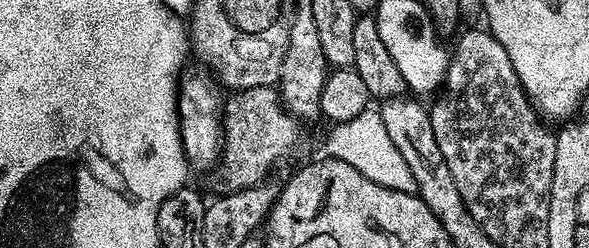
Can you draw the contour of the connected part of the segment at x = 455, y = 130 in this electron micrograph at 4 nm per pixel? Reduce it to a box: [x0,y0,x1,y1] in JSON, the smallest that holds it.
[429,28,556,224]

